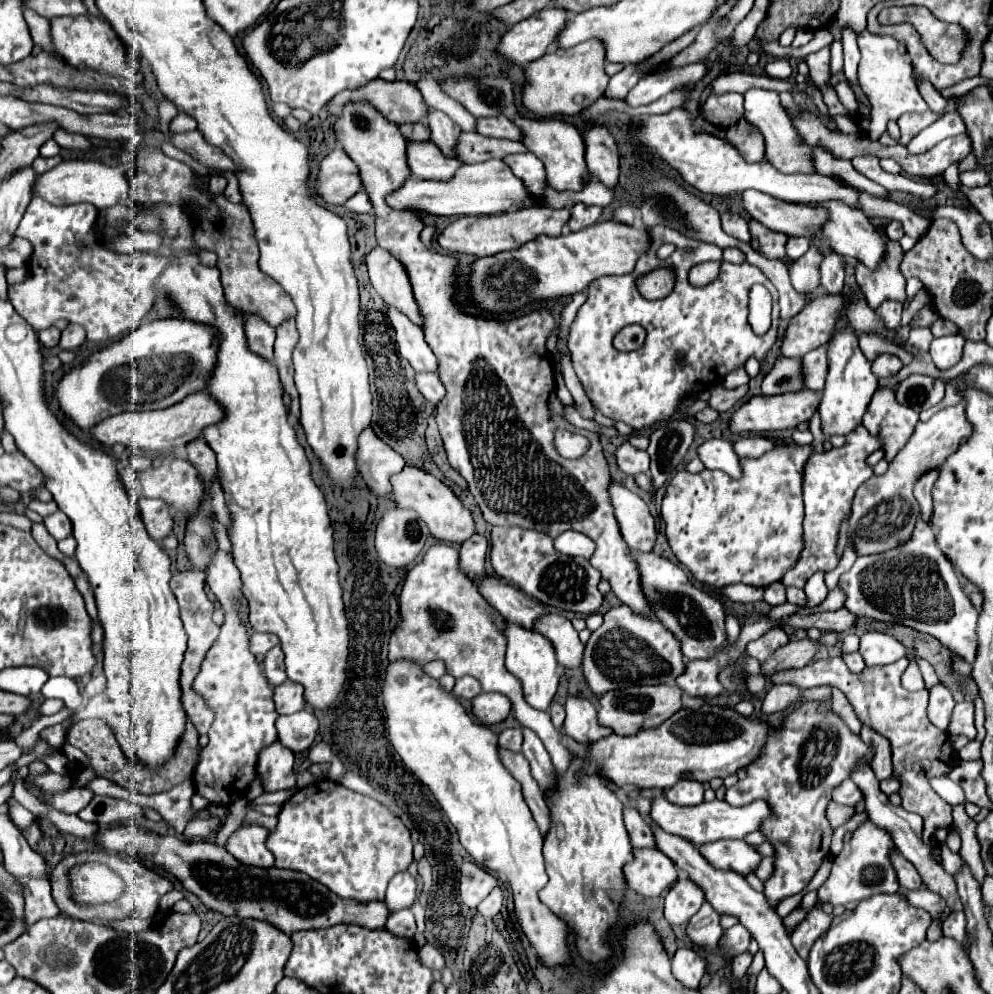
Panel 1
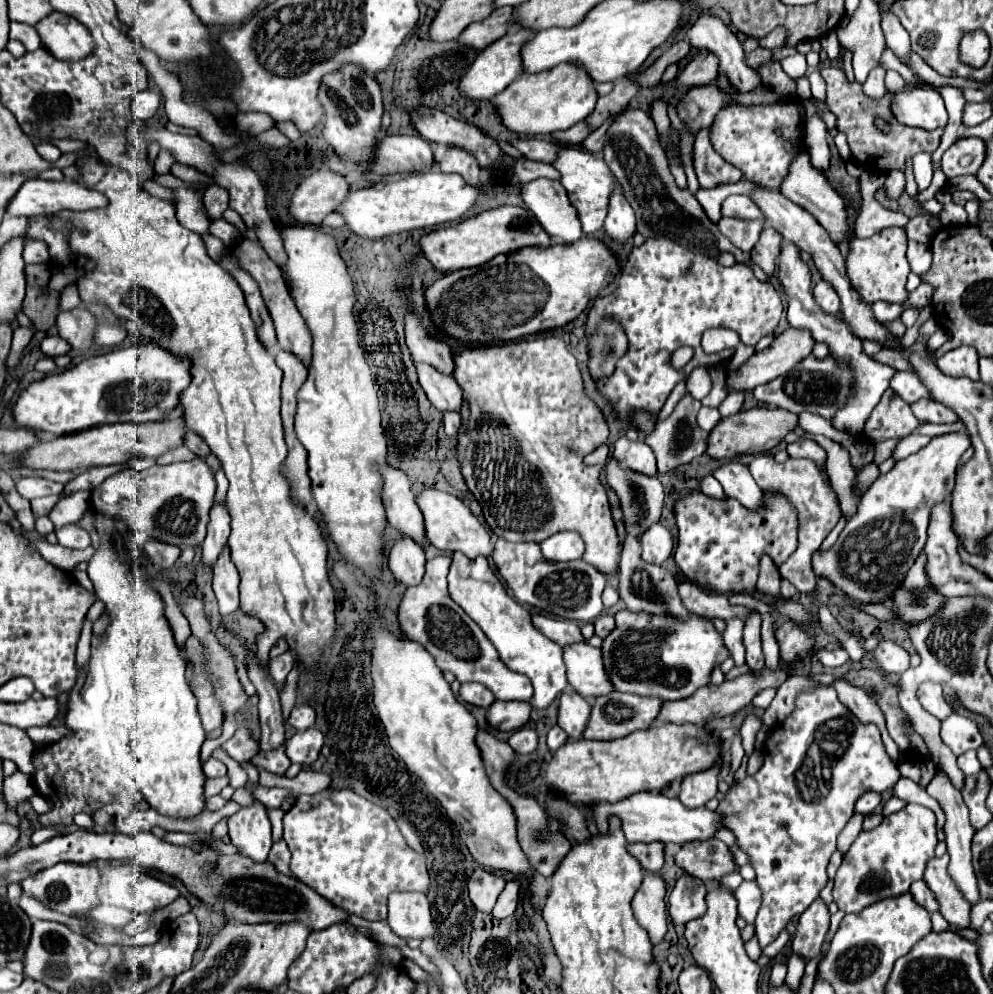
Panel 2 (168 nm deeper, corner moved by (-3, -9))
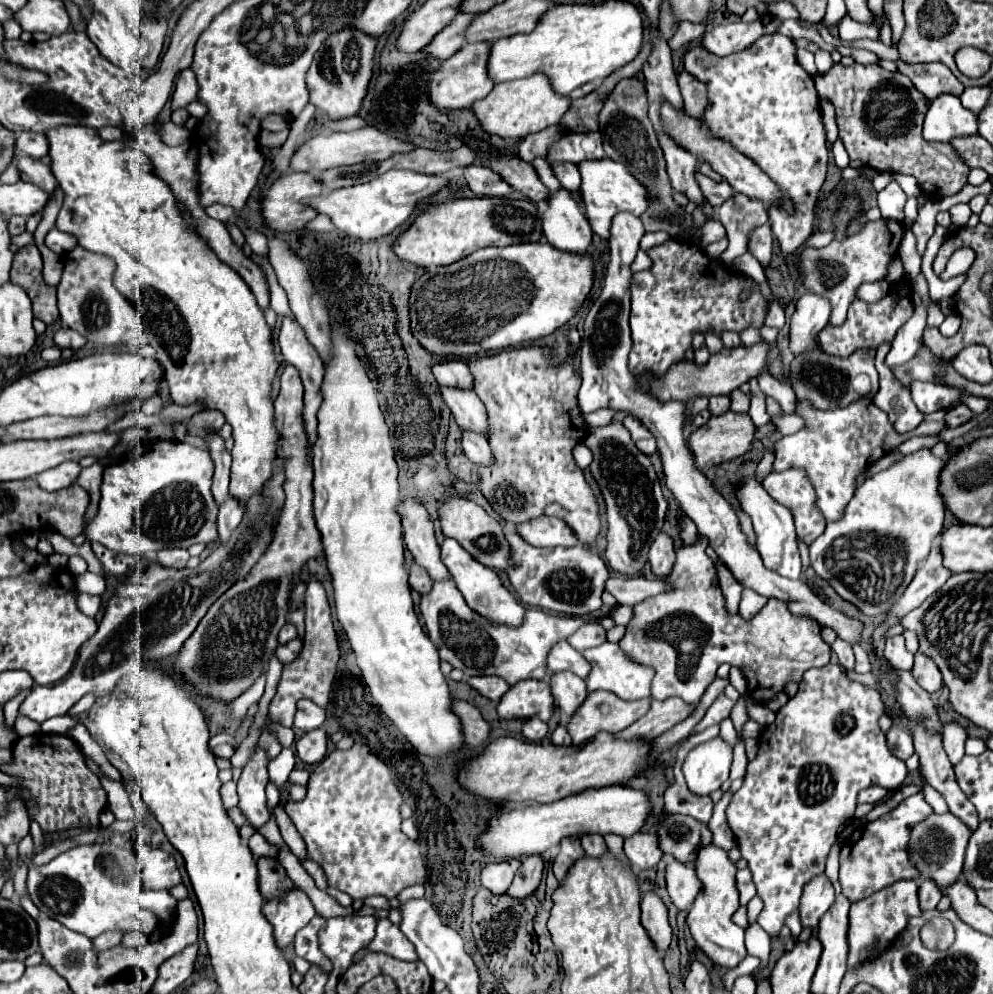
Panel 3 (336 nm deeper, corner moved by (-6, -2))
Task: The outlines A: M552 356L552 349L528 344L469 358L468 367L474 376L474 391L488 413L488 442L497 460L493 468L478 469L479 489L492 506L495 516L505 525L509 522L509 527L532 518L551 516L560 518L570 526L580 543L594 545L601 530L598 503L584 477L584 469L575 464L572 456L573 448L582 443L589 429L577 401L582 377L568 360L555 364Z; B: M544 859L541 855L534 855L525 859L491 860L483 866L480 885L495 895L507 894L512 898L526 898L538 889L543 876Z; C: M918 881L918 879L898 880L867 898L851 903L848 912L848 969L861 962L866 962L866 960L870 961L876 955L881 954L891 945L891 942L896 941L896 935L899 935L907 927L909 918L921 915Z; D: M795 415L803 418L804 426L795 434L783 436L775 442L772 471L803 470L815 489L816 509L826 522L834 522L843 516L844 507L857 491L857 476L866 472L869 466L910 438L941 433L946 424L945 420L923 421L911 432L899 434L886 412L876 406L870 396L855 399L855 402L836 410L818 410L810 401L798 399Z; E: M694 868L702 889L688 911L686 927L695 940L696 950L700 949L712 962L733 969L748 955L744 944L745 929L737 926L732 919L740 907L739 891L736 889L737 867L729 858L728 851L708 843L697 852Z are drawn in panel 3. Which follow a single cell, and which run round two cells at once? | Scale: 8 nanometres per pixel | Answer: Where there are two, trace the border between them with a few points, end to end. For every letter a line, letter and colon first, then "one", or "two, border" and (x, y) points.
A: one
B: two, border (522, 859), (511, 883), (505, 890), (506, 893)
C: one
D: one
E: one

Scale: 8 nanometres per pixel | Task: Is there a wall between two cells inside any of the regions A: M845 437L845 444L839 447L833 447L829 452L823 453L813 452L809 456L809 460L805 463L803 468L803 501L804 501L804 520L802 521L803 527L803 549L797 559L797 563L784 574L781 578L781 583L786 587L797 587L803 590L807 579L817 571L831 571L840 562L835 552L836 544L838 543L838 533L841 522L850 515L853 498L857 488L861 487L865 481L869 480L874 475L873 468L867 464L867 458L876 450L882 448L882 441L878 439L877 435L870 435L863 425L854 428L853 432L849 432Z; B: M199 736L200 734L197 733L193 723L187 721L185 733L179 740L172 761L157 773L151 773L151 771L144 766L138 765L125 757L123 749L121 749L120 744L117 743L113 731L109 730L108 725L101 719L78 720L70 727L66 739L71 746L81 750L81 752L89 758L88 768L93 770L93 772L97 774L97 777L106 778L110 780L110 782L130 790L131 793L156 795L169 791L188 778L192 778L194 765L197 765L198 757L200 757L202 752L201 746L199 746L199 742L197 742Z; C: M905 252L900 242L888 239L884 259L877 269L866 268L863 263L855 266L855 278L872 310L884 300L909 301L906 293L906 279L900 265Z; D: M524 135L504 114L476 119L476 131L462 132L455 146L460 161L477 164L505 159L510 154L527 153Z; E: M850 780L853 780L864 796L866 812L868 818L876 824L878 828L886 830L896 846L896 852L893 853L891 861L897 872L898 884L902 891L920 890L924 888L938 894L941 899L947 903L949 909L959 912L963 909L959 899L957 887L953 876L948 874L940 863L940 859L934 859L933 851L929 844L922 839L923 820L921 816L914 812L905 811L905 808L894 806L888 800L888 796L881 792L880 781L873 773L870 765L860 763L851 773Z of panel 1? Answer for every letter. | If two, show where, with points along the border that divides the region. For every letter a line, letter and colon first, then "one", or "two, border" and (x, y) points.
A: one
B: one
C: one
D: two, border (476, 131), (487, 135), (512, 139), (521, 143)
E: two, border (896, 851), (916, 869), (924, 886)

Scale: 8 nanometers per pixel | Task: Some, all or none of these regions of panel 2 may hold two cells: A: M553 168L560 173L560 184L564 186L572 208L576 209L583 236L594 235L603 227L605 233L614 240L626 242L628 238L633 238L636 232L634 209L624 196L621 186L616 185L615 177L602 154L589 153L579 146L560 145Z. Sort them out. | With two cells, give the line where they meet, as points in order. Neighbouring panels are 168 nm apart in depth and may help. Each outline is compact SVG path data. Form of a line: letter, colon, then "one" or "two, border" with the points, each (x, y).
A: two, border (616, 185), (608, 197), (603, 226)

